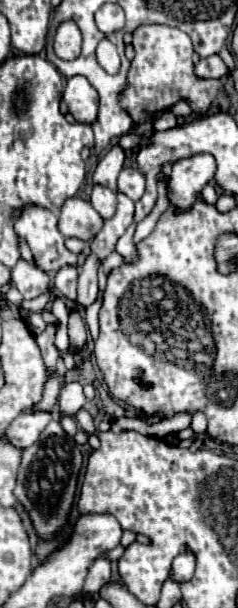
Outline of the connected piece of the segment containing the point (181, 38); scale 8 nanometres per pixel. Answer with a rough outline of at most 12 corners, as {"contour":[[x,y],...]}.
{"contour":[[133,31],[121,105],[135,121],[187,101],[205,113],[219,87],[197,79],[189,35]]}

